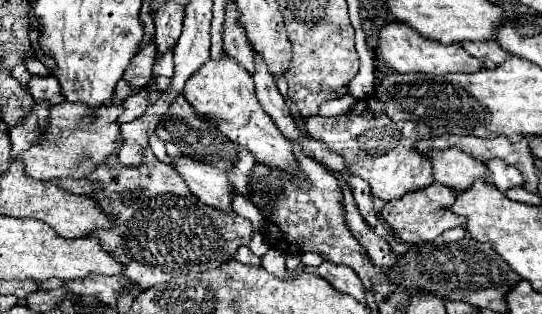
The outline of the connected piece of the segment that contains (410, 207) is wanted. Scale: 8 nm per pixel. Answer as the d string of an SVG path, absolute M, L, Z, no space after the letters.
M433 183L429 187L423 187L423 189L417 189L413 193L407 193L407 195L403 195L397 201L387 203L383 207L383 211L381 211L381 217L395 229L395 237L399 241L405 241L405 243L433 241L443 231L465 225L467 218L455 214L449 209L455 203L455 199L457 199L457 191L455 189L451 189L447 185Z

